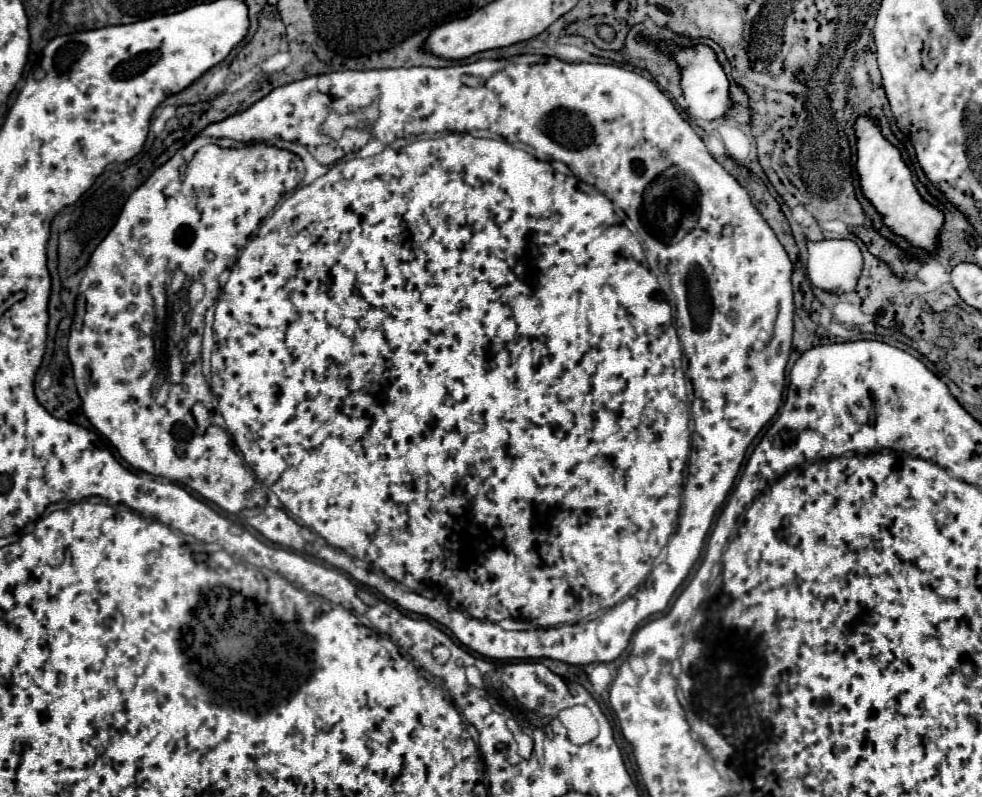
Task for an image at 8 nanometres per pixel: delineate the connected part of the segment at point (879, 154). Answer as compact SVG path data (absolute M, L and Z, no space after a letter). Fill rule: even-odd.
M862 116L856 120L856 138L858 138L858 174L864 196L876 206L882 214L888 228L892 228L898 236L904 236L910 244L932 250L938 242L938 232L944 222L944 214L924 202L912 182L912 174L904 164L900 152L880 134L878 122L870 116Z

